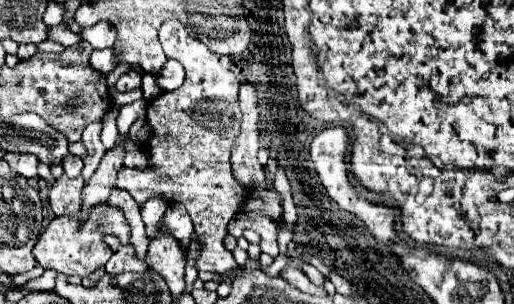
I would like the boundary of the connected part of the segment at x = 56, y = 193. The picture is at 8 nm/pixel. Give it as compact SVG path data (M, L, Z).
M67 175L59 177L49 189L49 205L55 215L75 215L81 207L83 177L69 179Z

